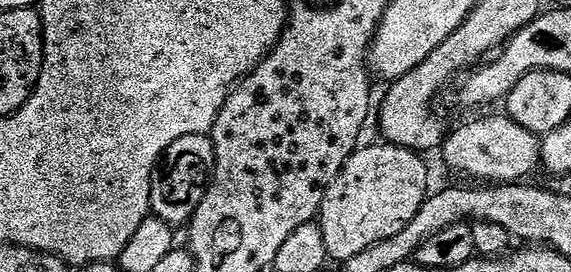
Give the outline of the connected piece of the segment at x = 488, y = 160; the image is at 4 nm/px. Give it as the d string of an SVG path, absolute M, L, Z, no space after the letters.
M506 115L484 117L481 121L472 121L469 125L460 125L444 138L442 154L444 161L456 173L465 173L468 177L477 177L480 183L520 183L541 168L541 138L535 133L518 127Z

